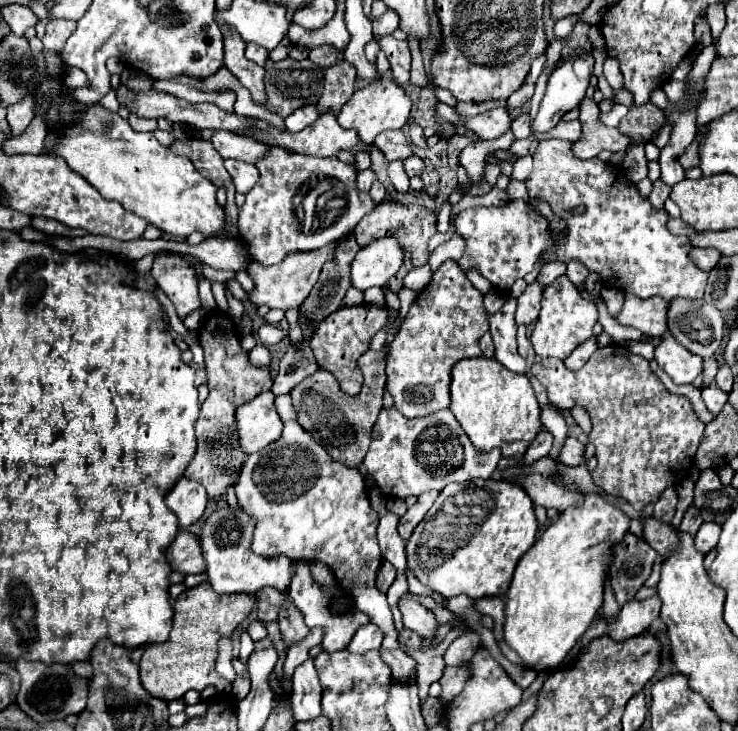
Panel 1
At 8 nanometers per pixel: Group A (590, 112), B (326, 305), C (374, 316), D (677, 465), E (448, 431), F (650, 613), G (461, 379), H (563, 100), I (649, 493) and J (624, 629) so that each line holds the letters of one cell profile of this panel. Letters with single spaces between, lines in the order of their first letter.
A
B
C
D I
E
F J
G
H

